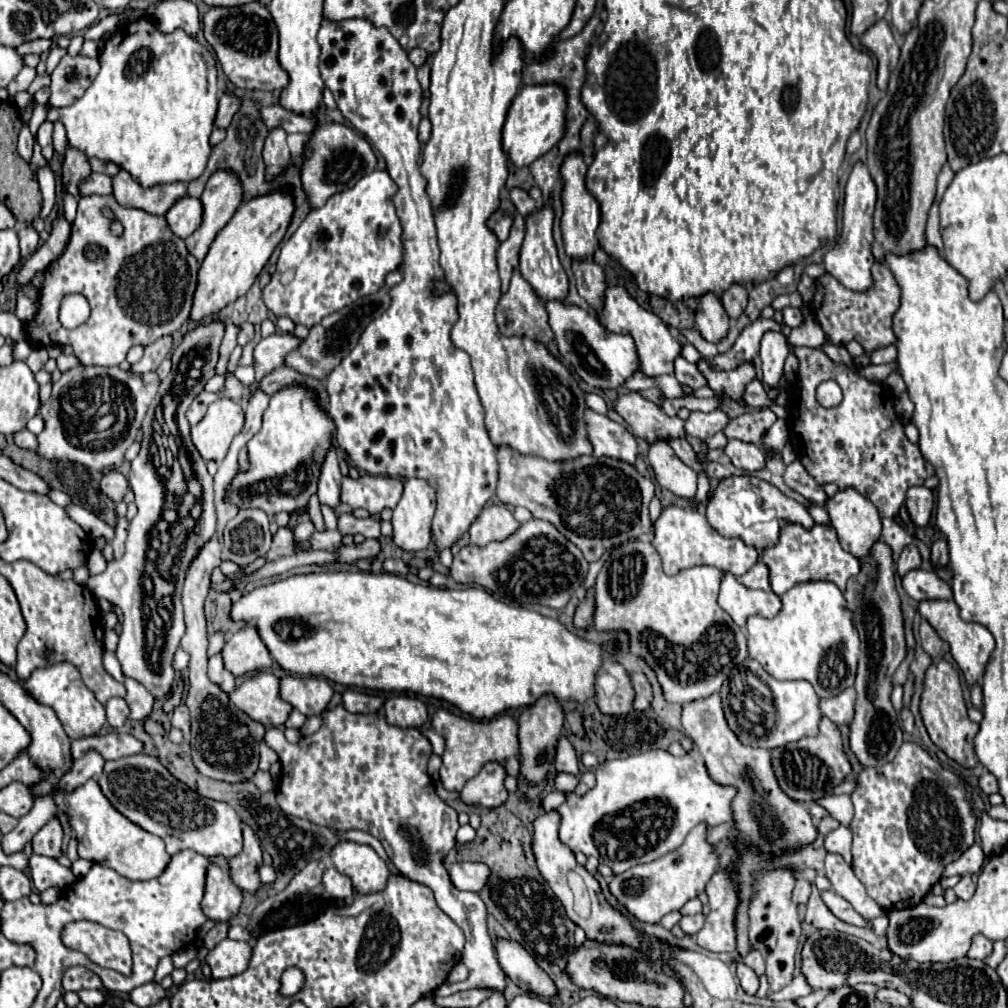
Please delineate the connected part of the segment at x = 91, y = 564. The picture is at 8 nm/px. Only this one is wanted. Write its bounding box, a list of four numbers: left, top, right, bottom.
[88,549,106,573]

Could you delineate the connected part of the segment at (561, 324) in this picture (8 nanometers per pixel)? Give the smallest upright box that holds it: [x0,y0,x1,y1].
[546,301,640,391]

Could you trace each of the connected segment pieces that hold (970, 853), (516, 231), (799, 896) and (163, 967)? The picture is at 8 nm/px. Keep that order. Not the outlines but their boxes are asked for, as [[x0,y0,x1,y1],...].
[[942,843,984,879],[496,215,524,293],[792,879,810,905],[154,957,174,983]]

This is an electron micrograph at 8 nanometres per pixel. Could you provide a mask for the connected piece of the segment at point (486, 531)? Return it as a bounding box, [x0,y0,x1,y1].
[470,505,520,547]

